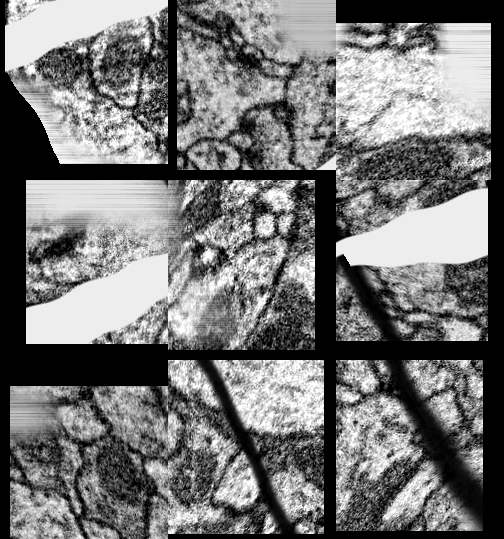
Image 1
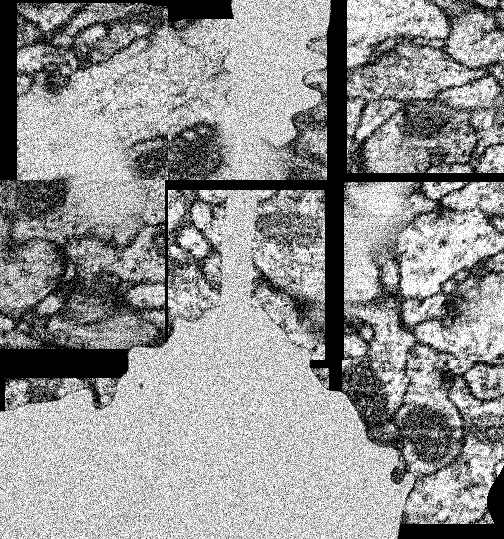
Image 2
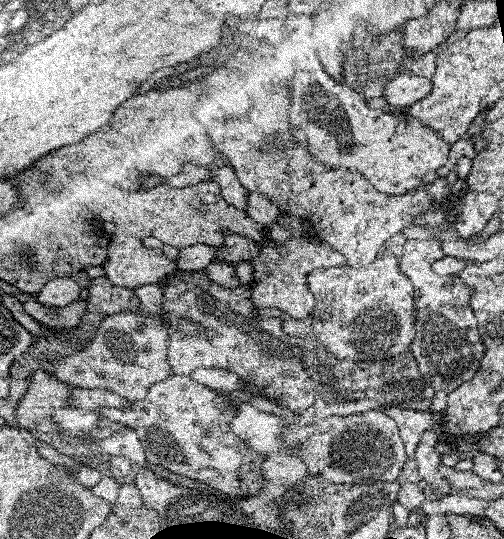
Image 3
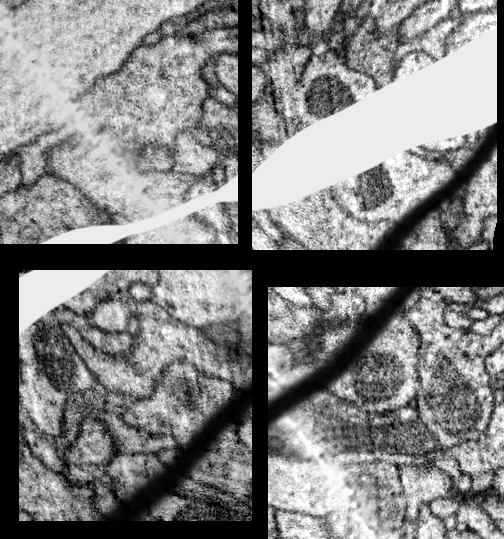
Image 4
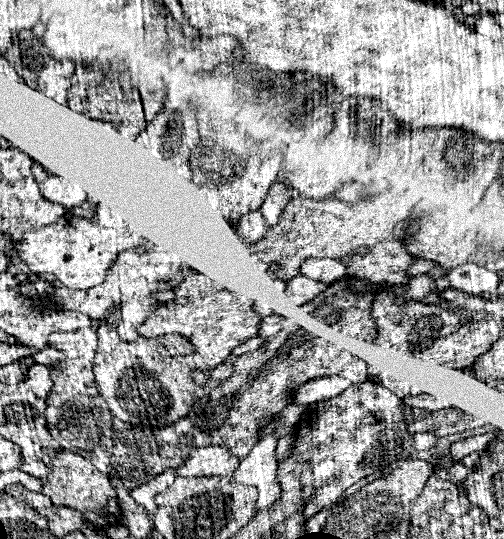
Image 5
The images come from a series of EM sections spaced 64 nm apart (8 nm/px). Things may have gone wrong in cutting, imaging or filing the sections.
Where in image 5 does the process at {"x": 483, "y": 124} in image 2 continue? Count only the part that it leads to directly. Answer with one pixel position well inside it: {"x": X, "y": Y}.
{"x": 28, "y": 57}

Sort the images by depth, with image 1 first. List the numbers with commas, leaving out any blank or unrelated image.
1, 2, 5, 3, 4

